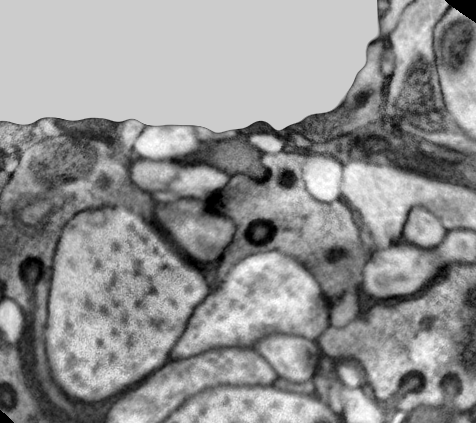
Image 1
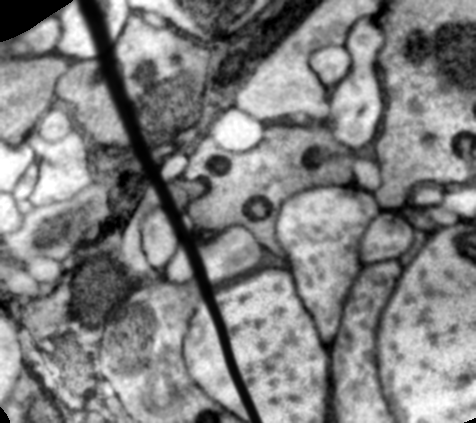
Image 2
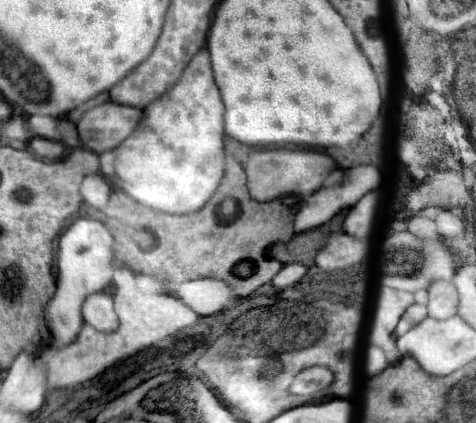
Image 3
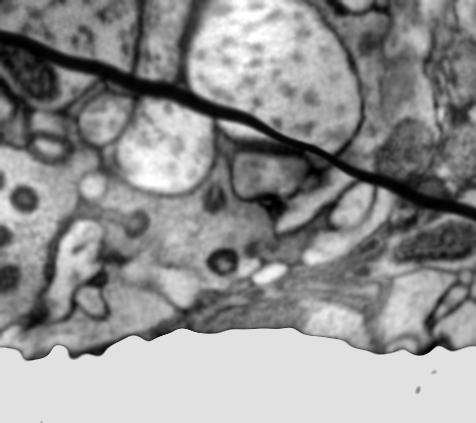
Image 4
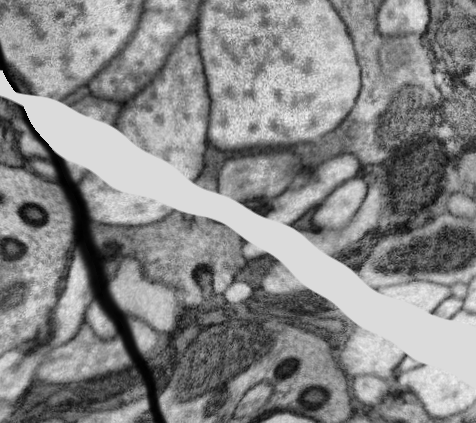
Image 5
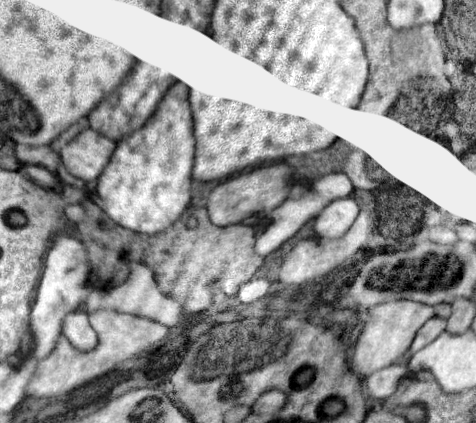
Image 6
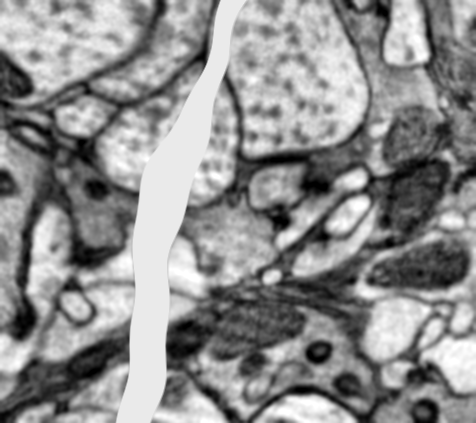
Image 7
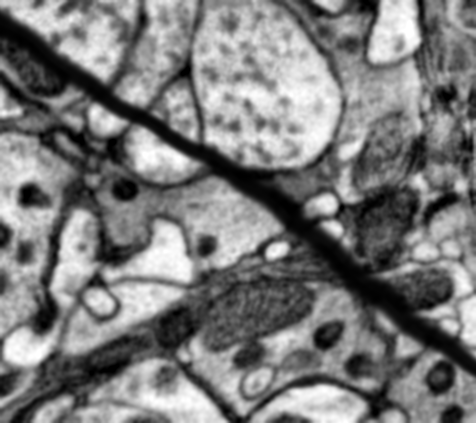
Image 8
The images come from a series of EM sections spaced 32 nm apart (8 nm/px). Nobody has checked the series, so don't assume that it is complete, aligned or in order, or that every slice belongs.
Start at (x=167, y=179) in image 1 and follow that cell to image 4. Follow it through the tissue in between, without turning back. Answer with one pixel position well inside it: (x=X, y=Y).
(x=299, y=212)

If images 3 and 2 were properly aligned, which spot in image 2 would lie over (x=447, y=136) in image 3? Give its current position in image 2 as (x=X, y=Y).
(x=58, y=371)

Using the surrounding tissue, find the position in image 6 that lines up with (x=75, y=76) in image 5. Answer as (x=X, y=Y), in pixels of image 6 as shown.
(x=79, y=105)

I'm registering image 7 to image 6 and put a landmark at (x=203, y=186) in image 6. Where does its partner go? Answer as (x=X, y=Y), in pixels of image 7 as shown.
(x=246, y=165)

